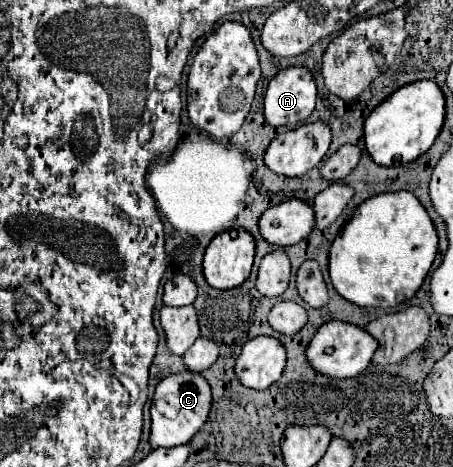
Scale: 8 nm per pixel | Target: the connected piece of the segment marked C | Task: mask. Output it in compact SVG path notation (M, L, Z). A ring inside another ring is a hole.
M184 371L184 373L174 373L162 379L156 387L154 401L150 407L152 413L152 433L150 433L150 445L152 449L156 447L176 447L188 443L196 431L204 425L208 419L212 405L212 393L208 381L200 373Z

